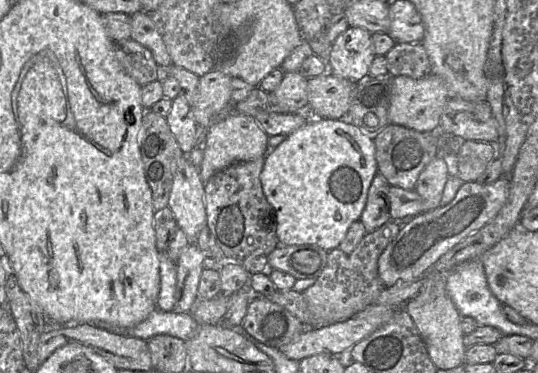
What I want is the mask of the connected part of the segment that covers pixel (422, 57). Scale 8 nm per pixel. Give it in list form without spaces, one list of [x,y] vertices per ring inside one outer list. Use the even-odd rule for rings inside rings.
[[[421,42],[395,43],[384,57],[392,77],[404,75],[420,79],[430,73],[429,58]]]

